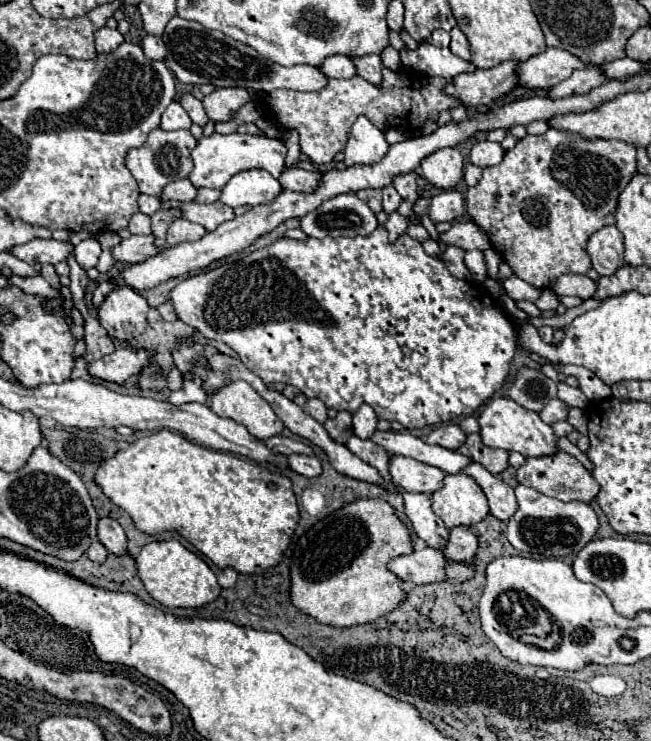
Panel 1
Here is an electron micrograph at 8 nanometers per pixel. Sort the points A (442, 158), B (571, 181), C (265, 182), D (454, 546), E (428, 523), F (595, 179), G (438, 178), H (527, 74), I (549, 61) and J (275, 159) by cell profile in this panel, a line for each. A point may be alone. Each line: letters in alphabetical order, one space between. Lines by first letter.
A G
B F
C
D
E
H I
J

